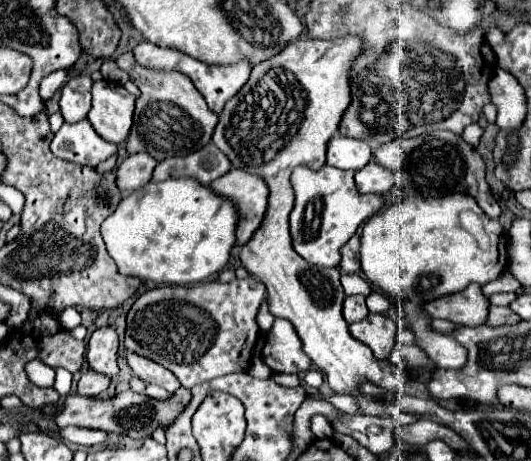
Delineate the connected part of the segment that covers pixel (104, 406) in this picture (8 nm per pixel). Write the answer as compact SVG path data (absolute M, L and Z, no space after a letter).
M180 387L170 401L162 403L158 399L134 393L134 391L124 391L118 393L114 397L68 397L64 401L64 409L56 415L56 423L60 427L68 427L68 425L76 425L76 427L86 427L86 429L102 429L108 433L118 433L118 435L128 435L132 439L144 439L148 435L152 435L152 431L162 423L168 425L168 421L178 415L178 411L182 411L182 407L190 401L190 391Z

